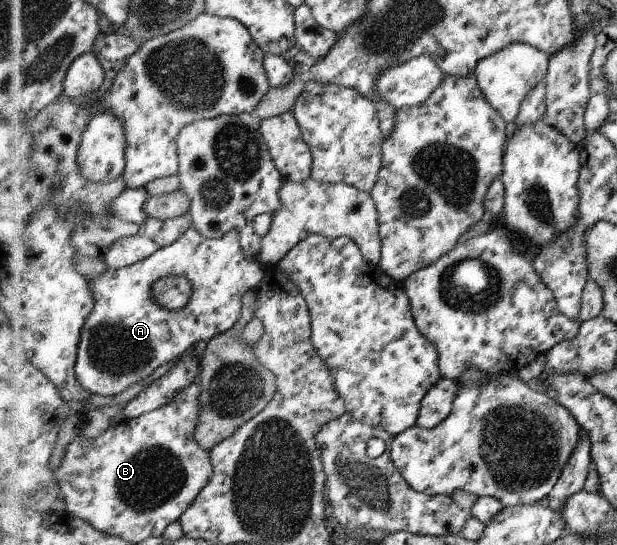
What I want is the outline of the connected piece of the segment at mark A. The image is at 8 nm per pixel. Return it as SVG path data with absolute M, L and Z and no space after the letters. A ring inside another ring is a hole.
M194 225L179 241L162 247L149 259L121 269L110 268L107 273L87 279L95 294L96 307L83 329L83 337L78 355L78 377L84 391L99 395L117 395L126 392L133 385L151 377L159 367L190 353L197 343L211 341L222 333L230 332L242 320L244 300L247 293L256 290L265 280L264 266L251 260L243 249L239 231L234 231L223 239L205 237ZM185 276L195 286L191 303L181 311L171 311L155 297L155 285L165 277Z

